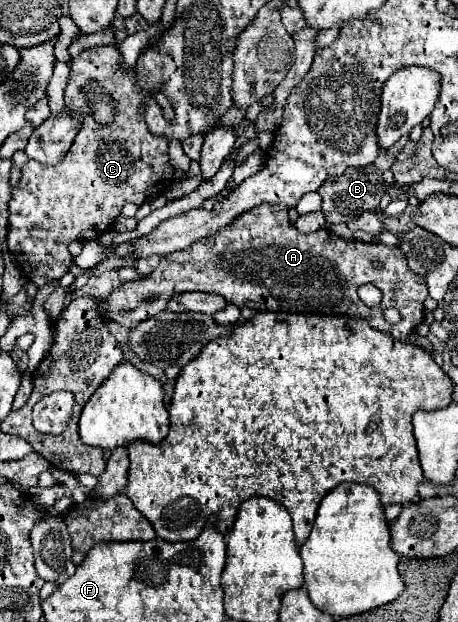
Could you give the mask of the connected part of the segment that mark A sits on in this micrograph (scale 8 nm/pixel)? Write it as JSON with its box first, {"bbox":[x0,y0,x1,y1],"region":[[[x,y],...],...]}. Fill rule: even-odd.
{"bbox":[103,204,427,340],"region":[[[261,204],[261,206],[257,206],[257,208],[251,208],[251,210],[243,212],[243,216],[241,216],[239,220],[235,220],[231,226],[219,230],[219,232],[213,234],[211,238],[205,238],[203,242],[197,242],[195,246],[189,246],[187,250],[181,250],[181,252],[163,256],[159,268],[157,268],[153,274],[149,274],[145,280],[139,280],[139,282],[125,282],[121,288],[117,288],[117,290],[111,292],[109,302],[103,304],[105,314],[107,314],[107,320],[115,320],[115,322],[119,322],[121,326],[131,328],[131,326],[137,326],[139,322],[143,322],[143,320],[147,320],[147,318],[159,314],[161,310],[165,310],[165,306],[167,306],[167,302],[169,302],[169,298],[171,298],[173,294],[179,294],[179,292],[211,292],[211,294],[223,296],[227,302],[231,302],[231,304],[235,304],[235,306],[239,306],[239,308],[247,306],[247,308],[253,308],[253,310],[321,312],[321,314],[347,314],[347,316],[357,316],[357,318],[365,318],[373,328],[383,330],[383,332],[391,334],[391,336],[397,338],[397,340],[407,340],[407,336],[423,322],[423,302],[425,302],[425,298],[427,298],[427,286],[425,286],[423,278],[411,274],[411,270],[407,268],[407,260],[405,260],[403,252],[401,252],[397,246],[385,246],[385,244],[379,244],[379,242],[367,244],[367,242],[359,242],[359,240],[343,240],[341,236],[333,234],[333,232],[327,230],[327,228],[321,228],[321,230],[311,232],[311,234],[303,234],[303,232],[299,232],[299,230],[291,224],[291,220],[289,220],[289,216],[287,216],[287,210],[289,210],[289,208],[283,206],[283,204]],[[363,284],[377,284],[377,288],[383,292],[383,300],[381,300],[381,304],[379,304],[377,308],[365,306],[365,304],[361,302],[361,298],[357,296],[357,290],[359,290],[359,286],[363,286]],[[385,308],[397,308],[397,310],[401,312],[401,322],[399,322],[399,324],[389,324],[389,322],[385,322],[385,318],[383,318],[383,310],[385,310]]]}

